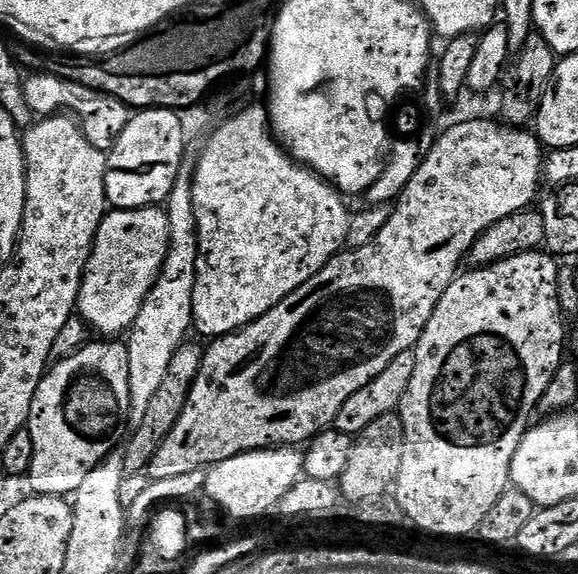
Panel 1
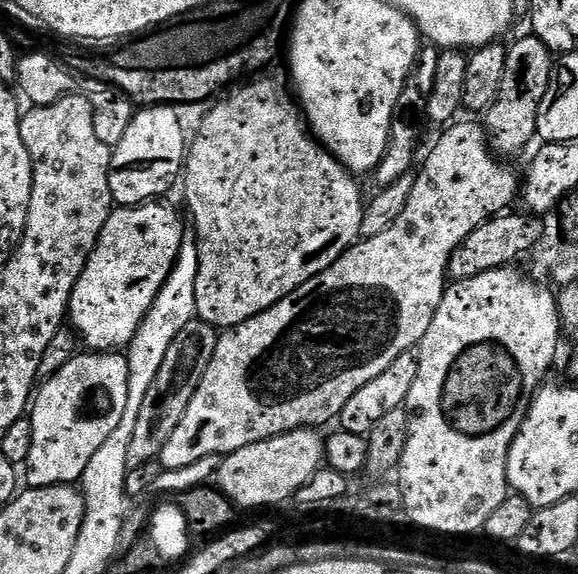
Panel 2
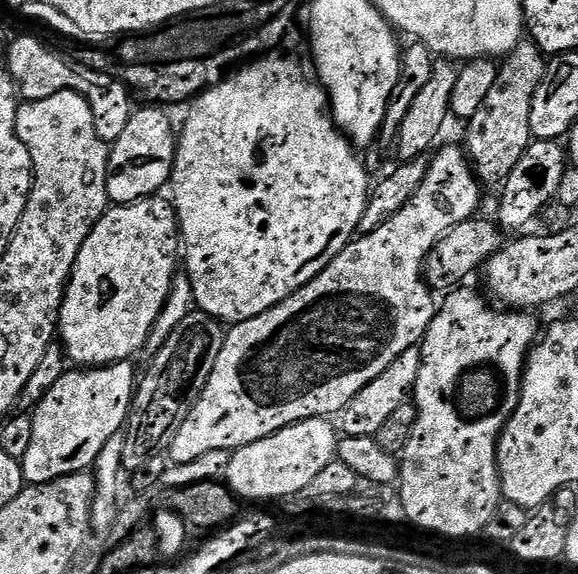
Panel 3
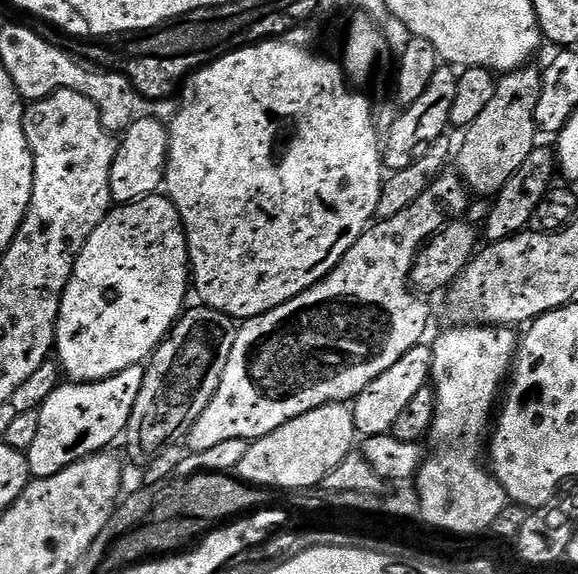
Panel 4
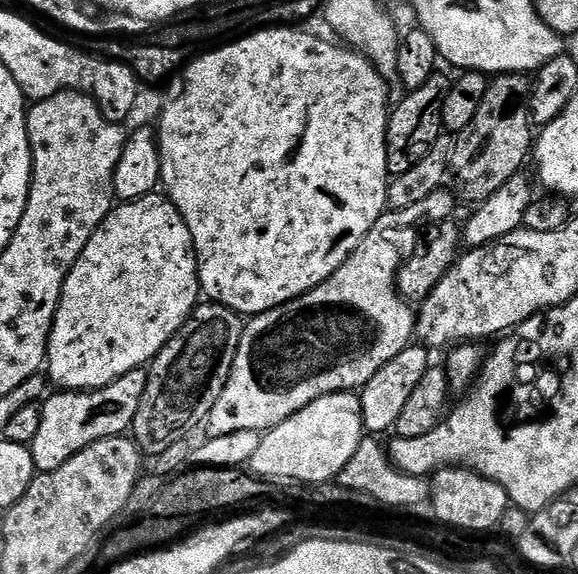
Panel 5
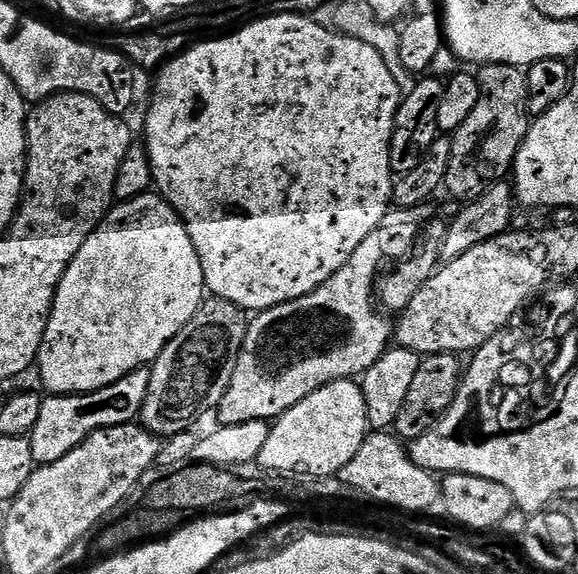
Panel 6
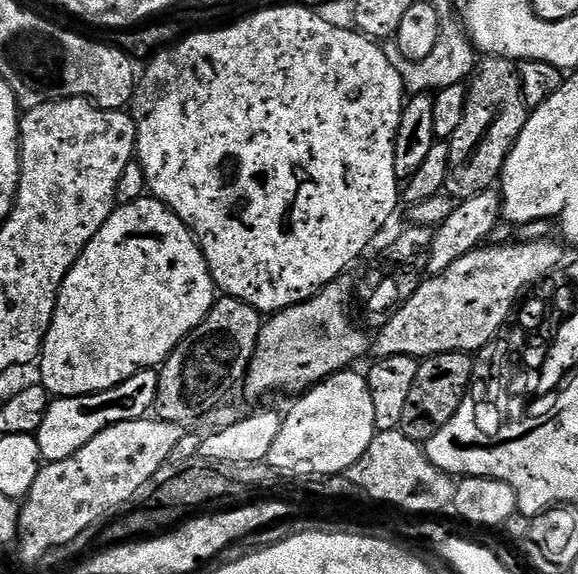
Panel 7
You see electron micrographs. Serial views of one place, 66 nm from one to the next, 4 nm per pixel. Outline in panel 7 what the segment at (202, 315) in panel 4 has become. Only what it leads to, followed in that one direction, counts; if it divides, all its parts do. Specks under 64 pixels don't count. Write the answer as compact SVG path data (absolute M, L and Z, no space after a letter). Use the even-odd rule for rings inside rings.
M232 296L219 297L203 323L175 347L159 367L159 386L156 395L155 415L164 421L186 426L202 416L207 417L226 399L226 394L243 379L252 360L261 333L263 315L256 308Z

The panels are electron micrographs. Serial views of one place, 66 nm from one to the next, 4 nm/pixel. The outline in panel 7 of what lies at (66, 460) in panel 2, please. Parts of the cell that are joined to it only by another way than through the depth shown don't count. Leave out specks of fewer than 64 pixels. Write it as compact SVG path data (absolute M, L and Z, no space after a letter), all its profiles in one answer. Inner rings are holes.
M144 368L126 382L105 392L53 399L46 410L46 418L42 418L42 426L34 434L41 457L48 462L70 458L82 450L82 446L86 446L94 434L102 434L102 430L118 422L145 419L155 409L158 386L159 371L156 368Z

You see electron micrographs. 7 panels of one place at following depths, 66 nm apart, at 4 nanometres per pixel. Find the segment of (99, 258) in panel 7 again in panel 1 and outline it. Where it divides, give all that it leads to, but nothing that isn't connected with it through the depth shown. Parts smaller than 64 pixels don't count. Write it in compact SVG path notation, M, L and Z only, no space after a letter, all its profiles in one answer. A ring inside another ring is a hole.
M163 207L118 208L105 215L98 226L98 234L80 283L80 296L76 299L78 314L88 323L89 329L96 331L97 328L100 334L108 338L119 337L119 332L124 334L131 329L134 318L138 318L138 310L142 310L142 302L146 302L154 282L160 276L169 242L170 222Z

